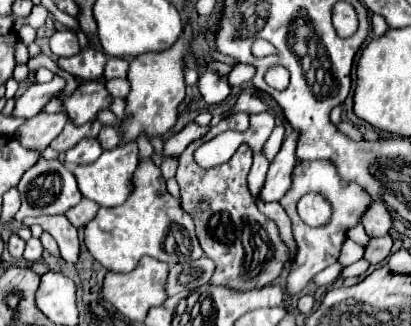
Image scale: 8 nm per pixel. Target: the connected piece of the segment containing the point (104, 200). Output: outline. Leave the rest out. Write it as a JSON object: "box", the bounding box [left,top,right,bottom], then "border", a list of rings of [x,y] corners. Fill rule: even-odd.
{"box":[74,142,138,208],"border":[[[132,142],[132,146],[116,146],[112,150],[104,150],[102,156],[92,164],[76,166],[74,176],[78,180],[78,188],[84,198],[94,200],[100,206],[112,208],[112,206],[122,204],[128,198],[130,188],[132,188],[130,178],[132,178],[136,166],[138,166],[138,148],[137,143]]]}

